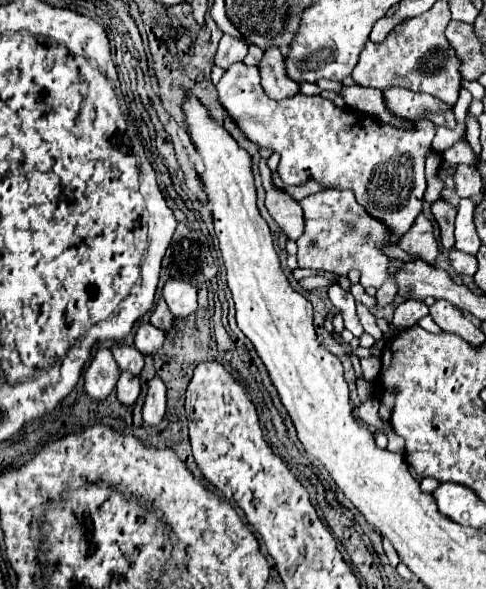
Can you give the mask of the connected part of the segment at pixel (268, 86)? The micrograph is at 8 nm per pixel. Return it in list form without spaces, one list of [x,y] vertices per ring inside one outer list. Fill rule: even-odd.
[[[265,47],[263,59],[257,63],[261,75],[261,87],[269,99],[287,99],[299,93],[299,85],[291,83],[287,75],[283,75],[283,55],[279,47]]]

